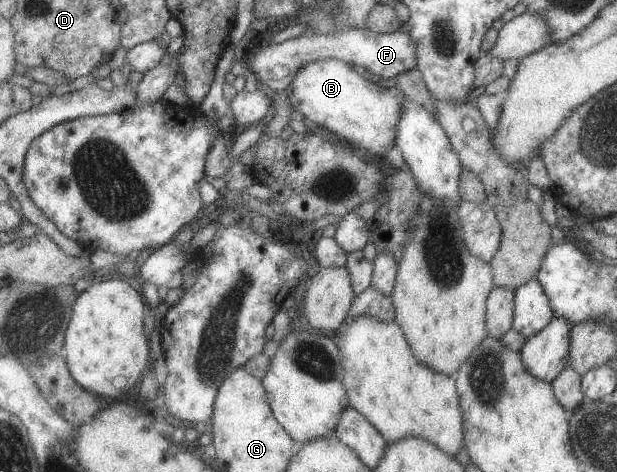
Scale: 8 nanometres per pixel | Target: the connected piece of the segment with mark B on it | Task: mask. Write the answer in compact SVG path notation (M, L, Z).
M334 58L315 60L305 65L302 70L296 72L295 78L286 88L285 93L292 104L295 116L303 117L331 138L345 139L347 143L353 143L355 147L363 147L363 152L367 151L371 155L379 153L381 157L385 157L388 149L395 146L396 126L400 119L405 95L397 87L391 89L379 87L377 82L367 80L356 67L351 67L342 60Z

